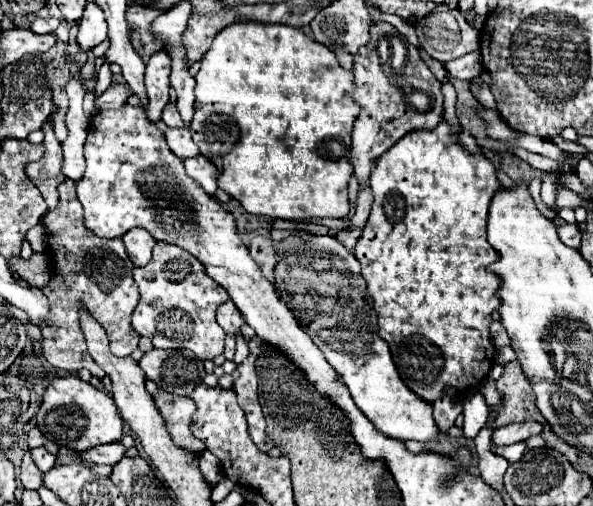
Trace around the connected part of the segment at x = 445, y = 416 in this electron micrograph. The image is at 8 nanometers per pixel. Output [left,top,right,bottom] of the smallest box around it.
[434,396,462,432]

